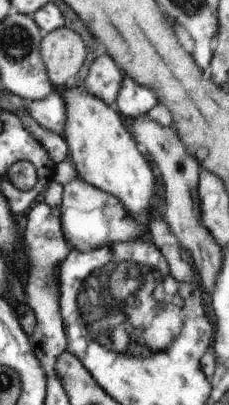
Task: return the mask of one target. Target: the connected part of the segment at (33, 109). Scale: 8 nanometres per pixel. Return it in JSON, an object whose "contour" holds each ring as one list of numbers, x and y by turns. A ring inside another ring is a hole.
{"contour":[[51,91,48,96,40,100,22,99,22,108,30,115,42,128,56,132,62,139,64,138,64,120,66,120,66,109,62,96]]}

